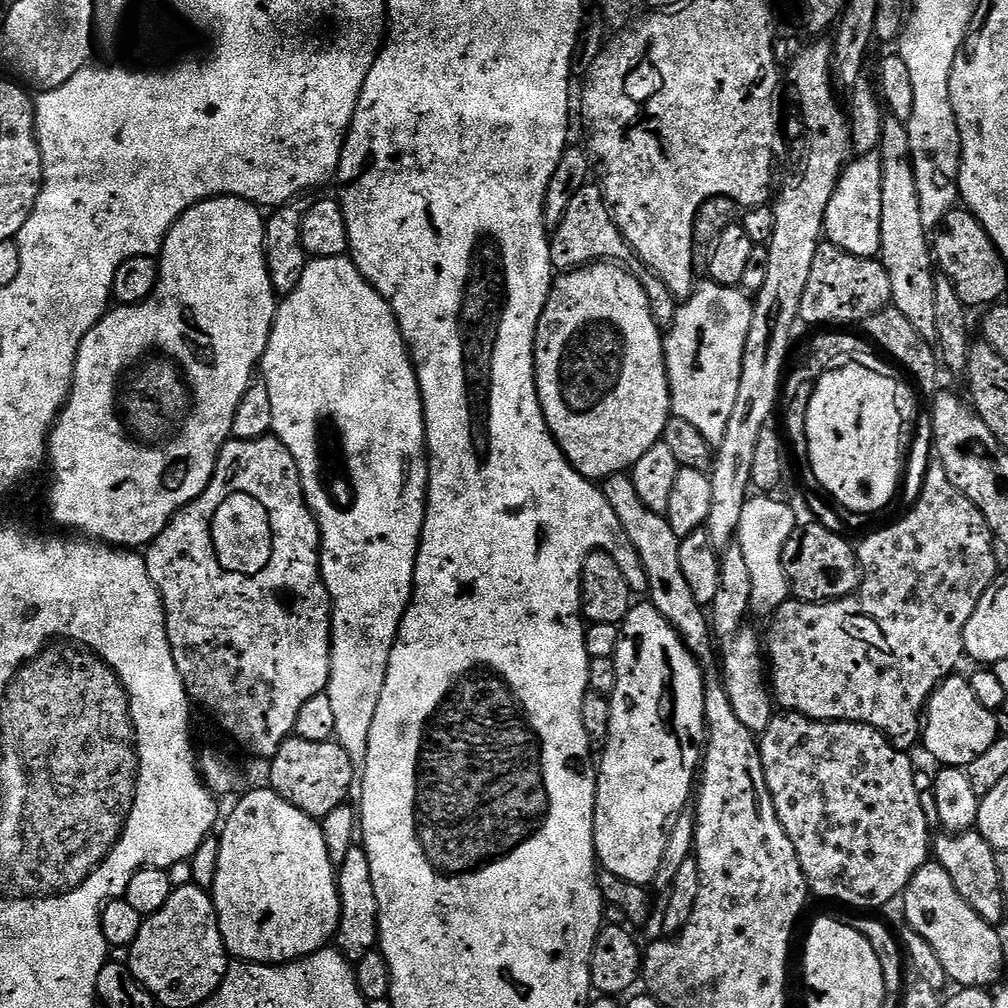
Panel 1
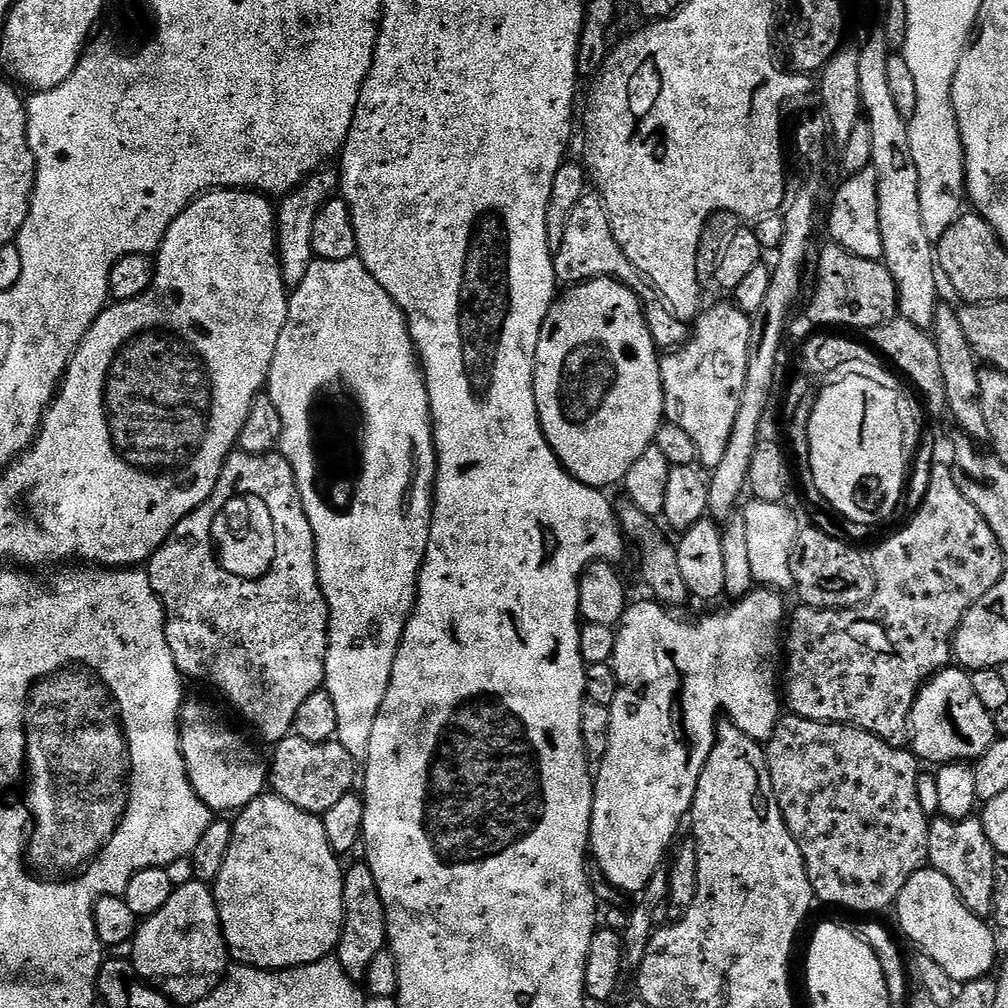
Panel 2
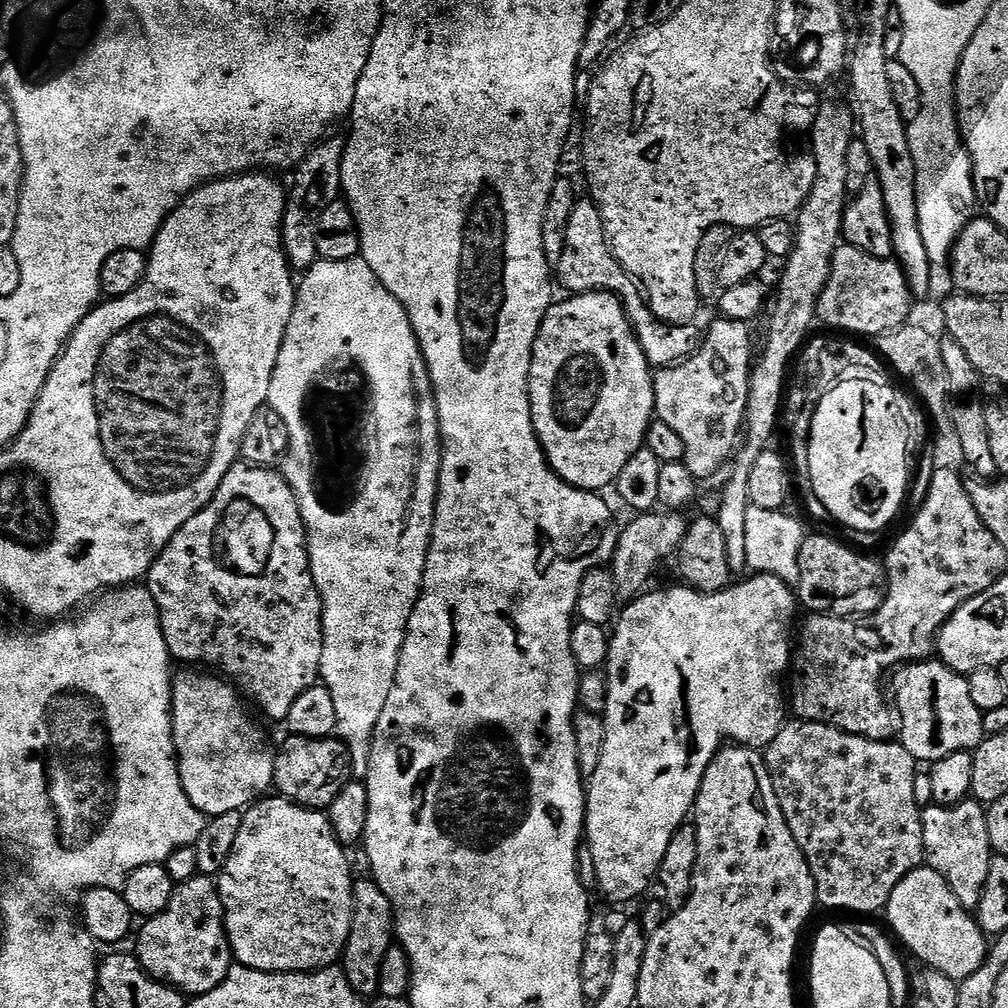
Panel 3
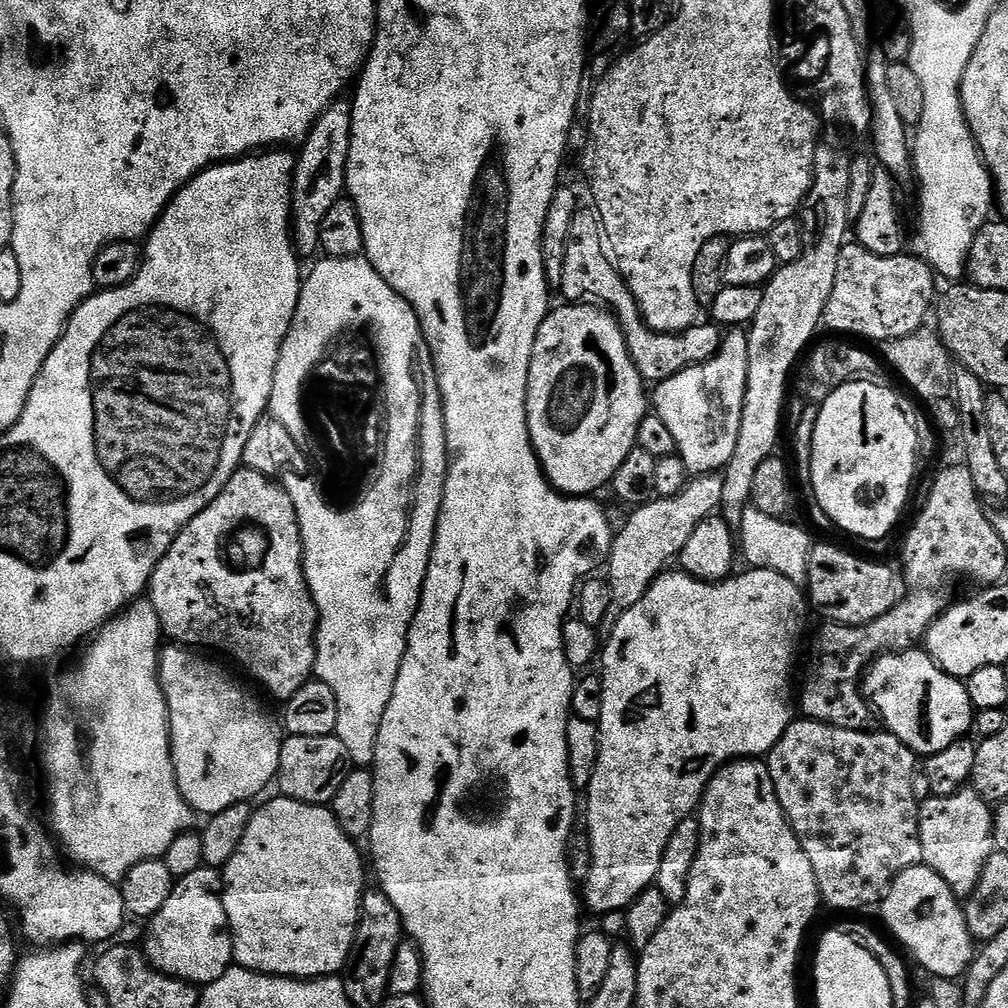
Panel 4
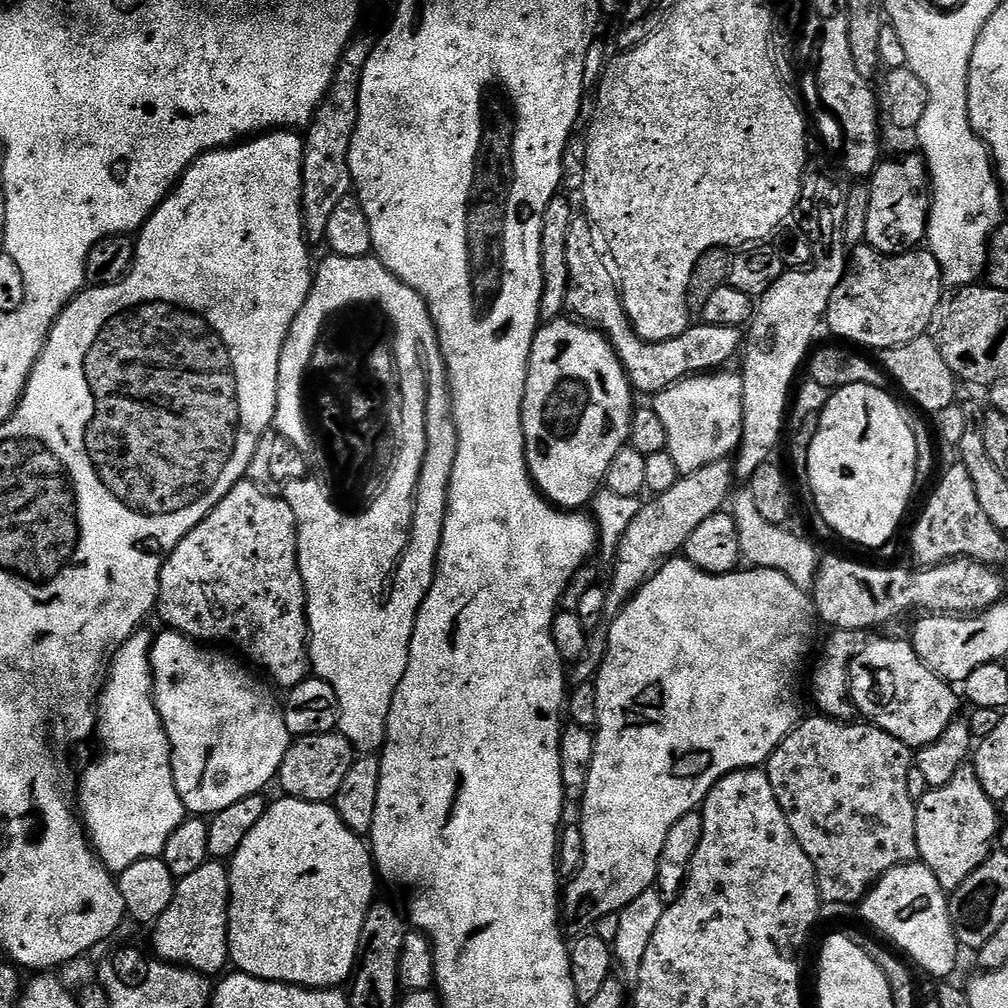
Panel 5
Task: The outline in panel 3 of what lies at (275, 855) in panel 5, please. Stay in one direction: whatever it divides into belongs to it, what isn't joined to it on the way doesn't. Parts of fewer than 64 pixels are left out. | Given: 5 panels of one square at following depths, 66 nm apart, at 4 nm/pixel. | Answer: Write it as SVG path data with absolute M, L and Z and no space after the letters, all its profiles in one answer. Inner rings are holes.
M272 794L267 798L256 800L243 813L233 850L218 875L220 901L224 907L224 929L228 932L228 941L232 947L235 963L259 972L318 972L321 968L333 967L343 957L352 925L352 886L354 883L352 864L344 852L347 852L345 845L338 842L328 817L323 811L303 808L300 804L294 804L291 800L285 800L279 795Z

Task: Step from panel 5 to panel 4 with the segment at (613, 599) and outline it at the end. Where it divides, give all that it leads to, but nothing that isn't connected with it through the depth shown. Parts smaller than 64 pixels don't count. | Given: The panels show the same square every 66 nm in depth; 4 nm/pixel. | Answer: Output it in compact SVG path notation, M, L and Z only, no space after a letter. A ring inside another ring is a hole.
M709 474L707 476L692 476L687 486L680 491L677 496L662 496L653 498L647 504L642 504L631 509L632 512L628 516L628 521L624 525L619 525L618 531L612 538L612 549L606 561L606 581L610 587L610 606L607 607L604 616L599 625L596 627L597 633L606 638L613 632L614 626L617 625L618 618L622 618L622 614L626 614L626 610L630 610L630 606L635 606L637 602L642 602L642 598L646 594L646 590L669 567L668 564L679 557L682 546L686 546L686 542L690 538L690 534L694 534L694 526L698 526L698 522L702 522L706 518L717 515L721 511L720 503L722 502L722 482L723 475Z

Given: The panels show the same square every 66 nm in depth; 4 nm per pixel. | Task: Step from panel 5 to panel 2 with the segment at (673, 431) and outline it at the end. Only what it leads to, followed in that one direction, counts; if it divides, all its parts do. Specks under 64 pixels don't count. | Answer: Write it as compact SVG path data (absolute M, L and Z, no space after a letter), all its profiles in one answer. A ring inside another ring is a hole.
M727 303L705 307L691 325L688 339L679 348L669 351L660 362L664 419L674 426L682 426L682 430L690 434L697 461L708 470L722 462L734 418L738 418L752 337L750 317L735 303Z

